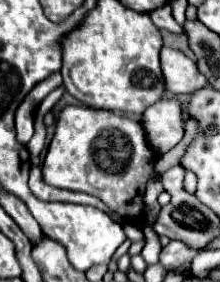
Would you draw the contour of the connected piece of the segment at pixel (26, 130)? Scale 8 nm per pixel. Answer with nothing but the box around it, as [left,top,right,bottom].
[16,75,62,141]

